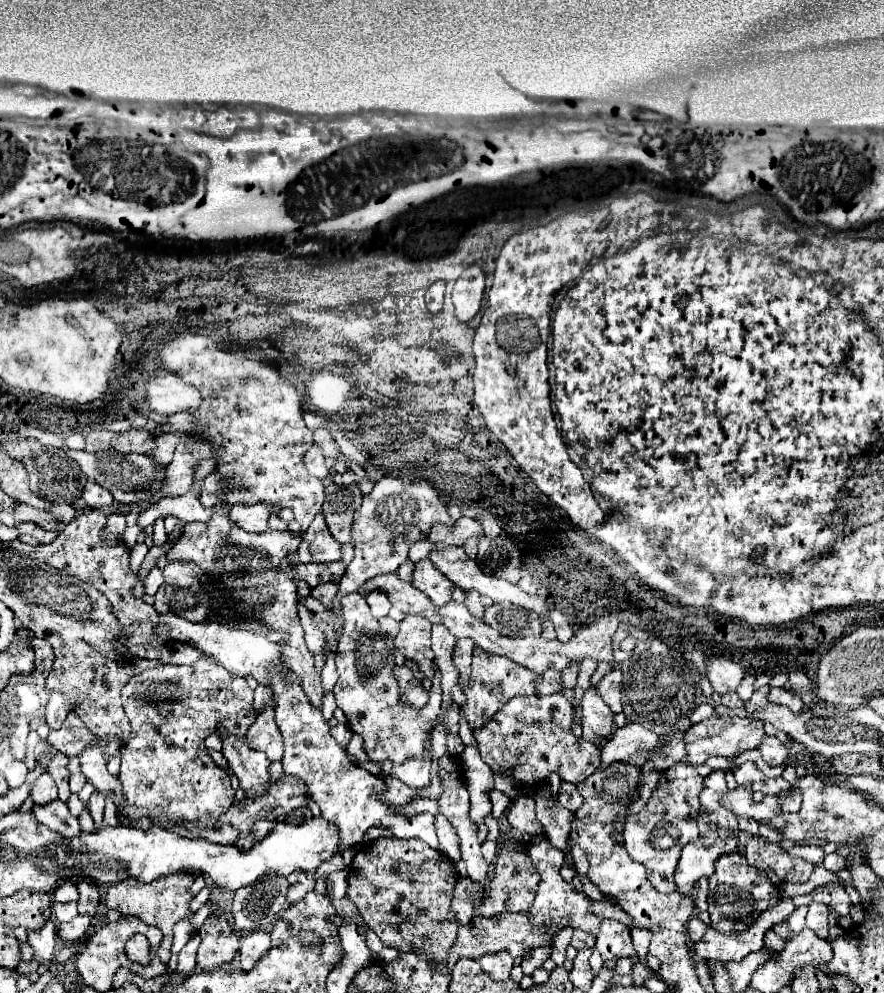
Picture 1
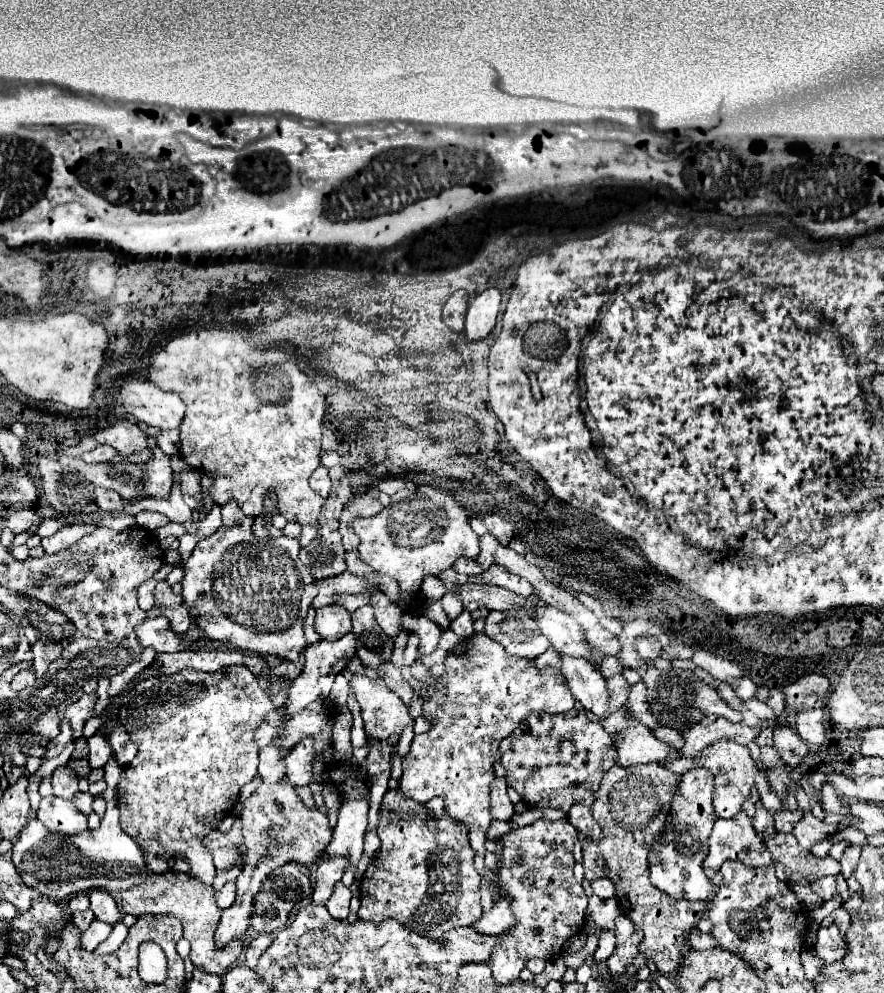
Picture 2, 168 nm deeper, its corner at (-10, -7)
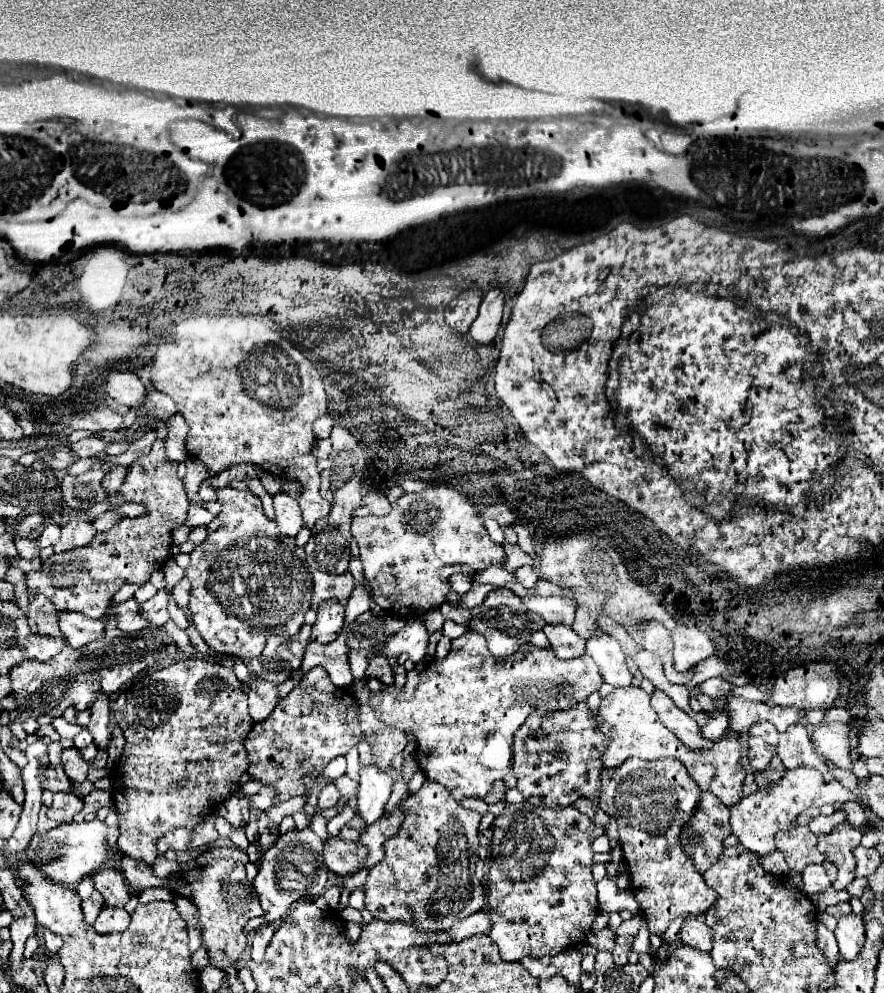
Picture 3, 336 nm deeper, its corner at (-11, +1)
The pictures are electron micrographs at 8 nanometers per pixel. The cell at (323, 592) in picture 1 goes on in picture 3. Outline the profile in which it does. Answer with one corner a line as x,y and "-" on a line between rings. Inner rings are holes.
327,600
317,610
317,620
313,624
311,640
319,644
333,642
343,628
345,622
345,608
337,600

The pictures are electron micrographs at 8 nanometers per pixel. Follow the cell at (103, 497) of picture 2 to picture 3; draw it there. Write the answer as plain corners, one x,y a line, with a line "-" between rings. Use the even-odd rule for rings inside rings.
113,466
113,468
105,474
105,478
103,478
103,488
105,488
109,494
115,494
115,492
121,488
127,470
129,470
129,466

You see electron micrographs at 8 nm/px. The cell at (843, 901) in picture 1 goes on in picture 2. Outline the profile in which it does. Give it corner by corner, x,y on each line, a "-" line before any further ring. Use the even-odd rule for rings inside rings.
826,876
826,878
820,878
818,882
812,884
812,890
822,898
822,900
830,900
838,894
836,890
836,878
834,876

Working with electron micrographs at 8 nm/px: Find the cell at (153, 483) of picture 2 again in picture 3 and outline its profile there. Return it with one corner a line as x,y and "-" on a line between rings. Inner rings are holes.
157,440
147,456
133,462
131,472
117,492
128,502
144,503
147,514
139,518
123,518
109,532
97,534
89,546
53,554
43,560
43,570
27,574
29,590
47,596
59,610
75,610
89,618
101,618
103,604
109,604
123,584
141,585
149,580
149,576
161,568
165,558
168,559
173,544
171,532
175,530
175,524
185,520
189,510
189,500
183,480
177,476
177,466
177,462
167,458
165,444

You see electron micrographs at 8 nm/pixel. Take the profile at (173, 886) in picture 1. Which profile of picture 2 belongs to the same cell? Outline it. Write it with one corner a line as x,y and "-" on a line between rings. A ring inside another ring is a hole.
164,872
164,874
150,874
146,882
130,888
122,894
122,910
132,916
142,914
156,914
156,916
174,916
184,926
184,938
190,942
190,960
204,972
210,974
224,974
240,956
242,942
234,940
224,950
214,948
214,930
220,922
222,910
216,906
216,896
212,886
204,886
196,878
180,872

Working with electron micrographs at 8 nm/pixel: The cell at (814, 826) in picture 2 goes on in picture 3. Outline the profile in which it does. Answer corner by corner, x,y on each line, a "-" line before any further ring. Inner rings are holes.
845,824
843,830
833,830
829,836
819,836
819,850
839,870
839,876
833,882
835,888
847,888
855,880
853,848
859,846
861,836
863,834
849,824

